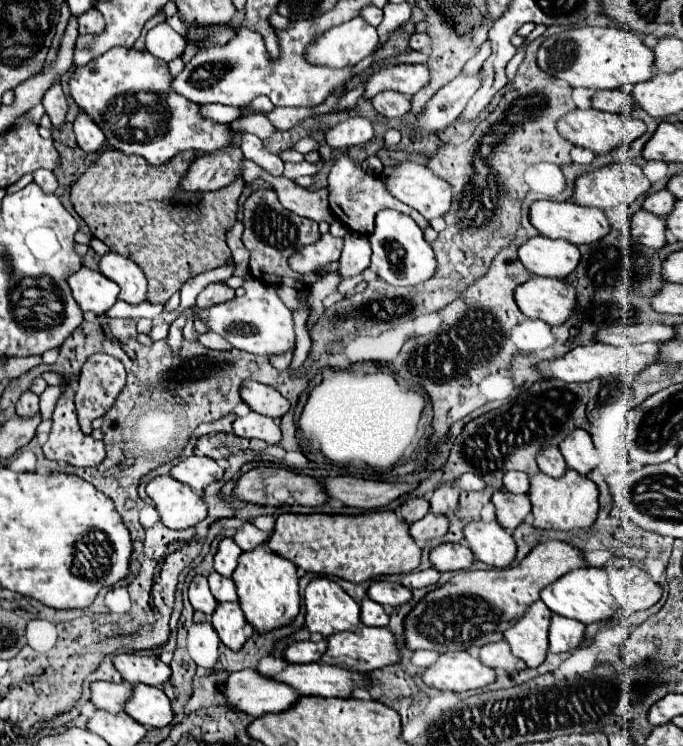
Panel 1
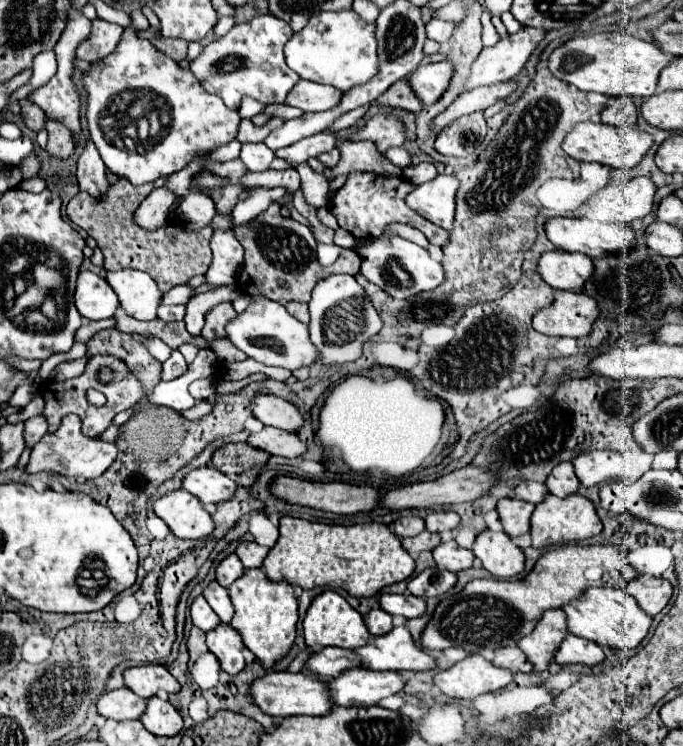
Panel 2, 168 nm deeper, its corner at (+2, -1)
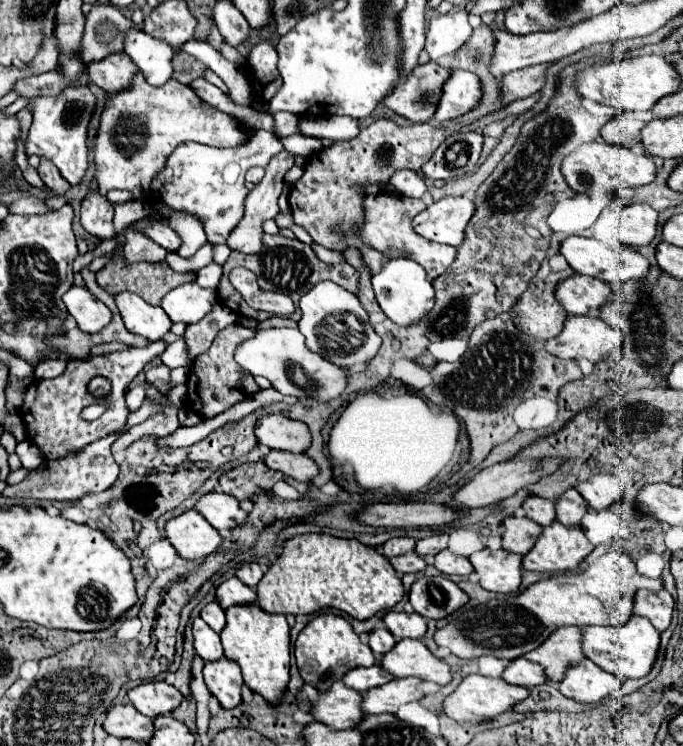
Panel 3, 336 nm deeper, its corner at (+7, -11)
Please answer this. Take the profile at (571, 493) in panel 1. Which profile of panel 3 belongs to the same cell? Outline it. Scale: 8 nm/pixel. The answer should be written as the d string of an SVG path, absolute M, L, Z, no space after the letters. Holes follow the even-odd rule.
M555 521L553 525L543 527L535 547L523 557L523 569L537 573L575 571L591 551L593 545L581 529L565 527Z

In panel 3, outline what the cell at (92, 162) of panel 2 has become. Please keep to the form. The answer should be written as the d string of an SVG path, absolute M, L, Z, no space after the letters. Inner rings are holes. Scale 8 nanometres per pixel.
M99 191L87 195L81 203L81 225L83 229L105 241L115 237L115 227L113 227L113 207L111 203L99 195Z

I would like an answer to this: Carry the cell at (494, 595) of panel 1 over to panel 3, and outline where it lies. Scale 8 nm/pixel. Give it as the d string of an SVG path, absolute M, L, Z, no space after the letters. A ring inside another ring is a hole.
M613 551L599 557L587 567L587 571L551 575L513 597L491 599L479 607L467 605L459 615L449 619L447 627L435 633L435 643L461 659L475 659L481 655L517 659L537 649L557 627L563 625L623 627L623 623L633 617L633 599L639 589L659 591L663 589L663 579L639 575L635 563L625 553Z

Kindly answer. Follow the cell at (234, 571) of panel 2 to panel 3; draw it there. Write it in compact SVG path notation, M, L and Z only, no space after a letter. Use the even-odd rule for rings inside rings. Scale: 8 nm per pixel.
M231 577L227 581L223 581L217 587L217 603L223 609L229 609L233 605L249 605L249 603L257 603L257 595L253 589L245 587L237 577Z

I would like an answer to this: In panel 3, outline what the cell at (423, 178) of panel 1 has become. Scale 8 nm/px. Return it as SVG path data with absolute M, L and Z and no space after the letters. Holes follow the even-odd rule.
M445 197L421 211L413 219L413 229L429 241L459 247L473 211L473 197Z

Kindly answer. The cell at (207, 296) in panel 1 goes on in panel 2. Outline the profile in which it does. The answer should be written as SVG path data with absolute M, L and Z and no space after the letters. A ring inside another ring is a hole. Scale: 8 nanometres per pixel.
M230 301L214 305L214 307L204 315L206 325L204 325L204 329L202 329L200 335L202 335L204 339L208 339L208 341L214 339L214 337L224 337L224 335L226 335L224 325L230 321L230 317L236 317L236 311L234 311L234 307L232 307Z

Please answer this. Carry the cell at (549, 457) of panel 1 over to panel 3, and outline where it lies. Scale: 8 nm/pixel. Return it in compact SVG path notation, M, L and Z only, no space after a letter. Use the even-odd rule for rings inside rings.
M569 489L557 499L555 509L557 519L565 523L565 527L581 527L581 519L587 513L587 503L575 489Z

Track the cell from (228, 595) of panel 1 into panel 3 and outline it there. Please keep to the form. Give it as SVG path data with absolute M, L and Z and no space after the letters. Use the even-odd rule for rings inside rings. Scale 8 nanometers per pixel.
M209 603L201 611L201 619L215 631L219 633L225 627L225 611L217 603Z

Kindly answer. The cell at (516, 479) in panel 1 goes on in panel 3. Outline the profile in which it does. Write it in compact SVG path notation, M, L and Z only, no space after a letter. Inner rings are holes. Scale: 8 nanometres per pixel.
M527 497L523 503L523 509L529 519L533 519L535 523L539 523L543 527L547 527L549 523L553 523L557 519L553 501L543 499L543 497Z

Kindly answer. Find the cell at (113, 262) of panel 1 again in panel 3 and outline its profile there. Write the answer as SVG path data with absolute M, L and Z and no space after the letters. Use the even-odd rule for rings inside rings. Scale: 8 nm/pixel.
M125 291L121 295L115 295L115 303L129 333L141 335L153 343L161 341L171 329L171 319L167 317L167 313L161 307L145 303L139 295L131 295Z

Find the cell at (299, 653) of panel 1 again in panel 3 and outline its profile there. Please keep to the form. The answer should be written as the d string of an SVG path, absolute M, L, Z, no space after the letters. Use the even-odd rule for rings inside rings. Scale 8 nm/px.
M373 665L373 667L357 667L353 671L347 671L343 683L347 683L347 687L351 689L367 691L369 687L379 687L381 683L389 683L389 679L393 679L393 675L389 675L379 665Z

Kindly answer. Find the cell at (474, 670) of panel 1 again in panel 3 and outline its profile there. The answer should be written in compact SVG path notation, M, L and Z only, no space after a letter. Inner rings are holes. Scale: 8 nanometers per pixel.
M467 675L461 685L445 699L445 715L455 721L469 721L469 723L481 723L487 719L495 719L497 715L513 709L517 703L525 701L529 697L529 689L511 685L505 679L493 679L483 675Z

